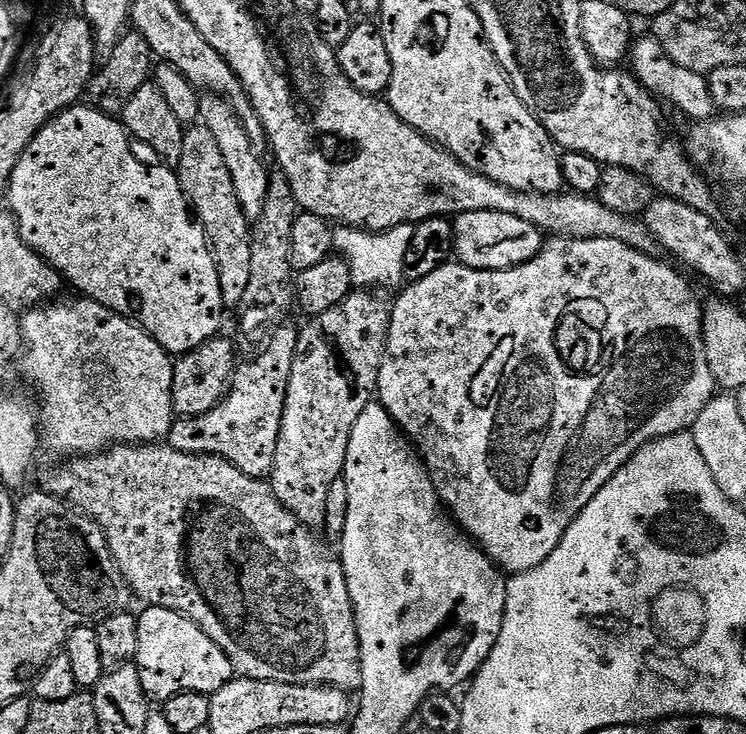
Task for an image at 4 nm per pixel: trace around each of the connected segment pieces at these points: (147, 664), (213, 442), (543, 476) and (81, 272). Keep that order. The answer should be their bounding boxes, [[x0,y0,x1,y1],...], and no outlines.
[[134,606,234,702],[166,327,298,480],[376,238,714,573],[6,106,226,358]]

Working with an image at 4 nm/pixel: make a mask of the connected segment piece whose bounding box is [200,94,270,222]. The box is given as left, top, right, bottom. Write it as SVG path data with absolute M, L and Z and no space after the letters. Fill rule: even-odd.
M204 94L200 97L200 120L203 127L214 134L214 142L218 142L218 150L222 150L222 159L226 161L226 170L230 170L230 178L234 182L234 194L238 194L238 202L250 222L255 222L266 206L266 190L270 169L260 161L256 153L257 145L246 134L242 122L236 117L230 105L222 96Z

